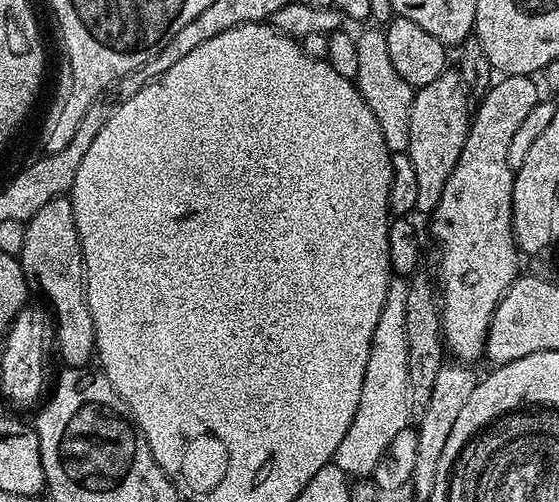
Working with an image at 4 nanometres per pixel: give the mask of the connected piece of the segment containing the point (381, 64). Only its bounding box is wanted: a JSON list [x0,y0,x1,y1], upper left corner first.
[356,29,415,152]

